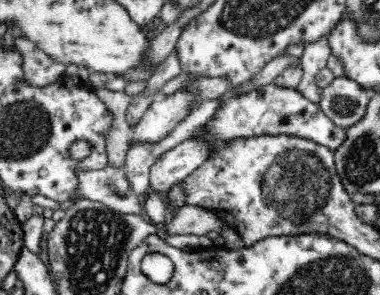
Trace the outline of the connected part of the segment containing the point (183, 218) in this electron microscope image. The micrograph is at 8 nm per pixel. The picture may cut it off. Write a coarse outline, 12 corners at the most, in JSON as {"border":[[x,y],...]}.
{"border":[[192,205],[179,209],[161,235],[222,234],[216,214]]}

